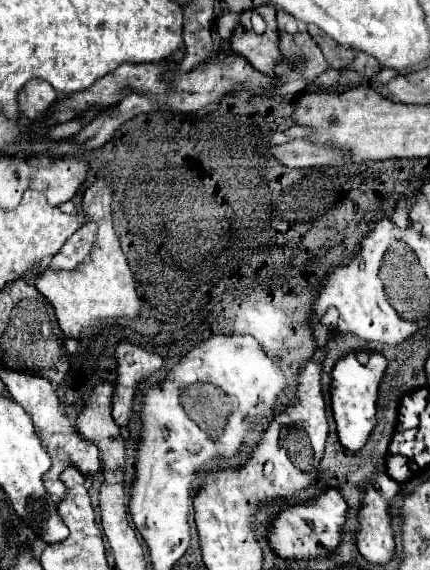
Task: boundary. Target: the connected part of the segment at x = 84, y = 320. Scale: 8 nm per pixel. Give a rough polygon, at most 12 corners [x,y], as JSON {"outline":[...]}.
{"outline":[[111,182],[83,194],[97,236],[73,270],[43,270],[33,286],[59,328],[139,312],[135,278],[111,224]]}

